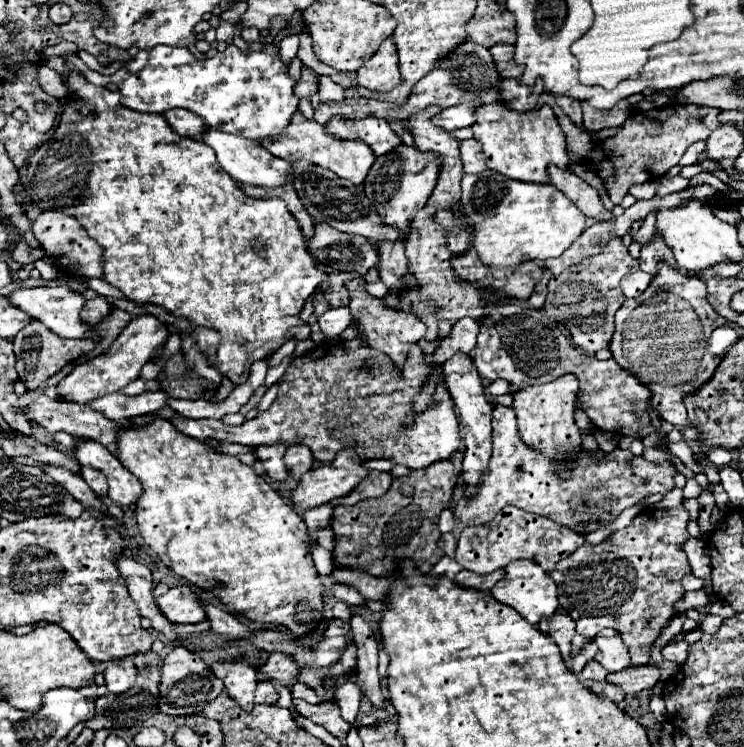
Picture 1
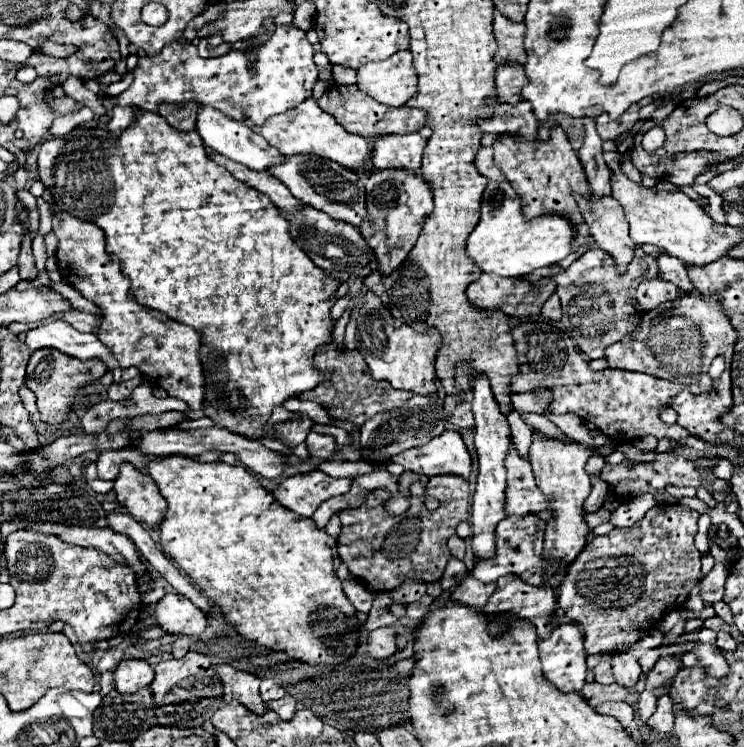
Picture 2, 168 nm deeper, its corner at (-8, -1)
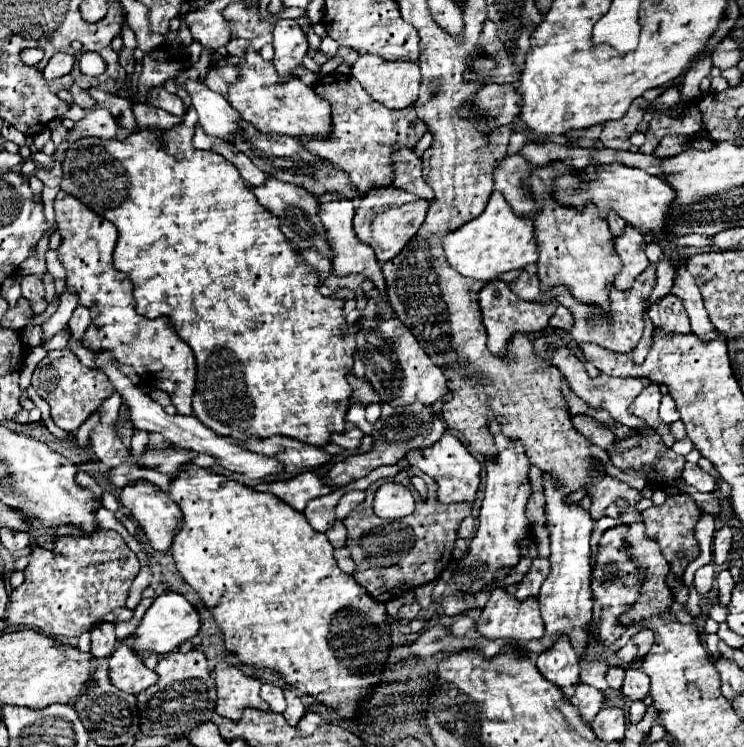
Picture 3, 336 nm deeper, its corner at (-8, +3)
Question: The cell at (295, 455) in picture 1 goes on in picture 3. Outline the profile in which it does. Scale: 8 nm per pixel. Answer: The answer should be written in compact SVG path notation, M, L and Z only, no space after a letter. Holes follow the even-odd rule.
M352 425L352 429L346 429L344 433L332 433L332 435L330 435L330 443L338 445L338 447L342 447L342 449L346 449L346 451L352 451L352 449L356 449L356 447L360 445L362 435L364 435L364 433Z

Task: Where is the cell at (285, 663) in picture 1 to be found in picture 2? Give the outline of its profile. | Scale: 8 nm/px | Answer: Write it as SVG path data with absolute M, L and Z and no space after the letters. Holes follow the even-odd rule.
M261 681L260 695L264 699L264 703L270 703L274 699L280 699L286 695L286 689L273 683L272 681Z

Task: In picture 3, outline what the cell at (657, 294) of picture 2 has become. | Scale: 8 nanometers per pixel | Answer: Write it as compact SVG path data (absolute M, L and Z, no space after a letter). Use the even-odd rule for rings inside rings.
M672 293L662 297L658 303L652 303L648 307L648 317L664 333L688 333L690 331L686 307L684 307L682 299L678 299Z

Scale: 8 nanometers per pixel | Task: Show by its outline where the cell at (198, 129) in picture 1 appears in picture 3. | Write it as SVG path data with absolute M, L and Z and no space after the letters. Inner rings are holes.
M164 87L152 89L150 95L148 95L148 101L152 105L156 105L156 107L160 107L160 109L172 113L172 115L176 115L176 117L184 117L184 113L186 113L186 107L184 107L182 99L178 95L168 93Z

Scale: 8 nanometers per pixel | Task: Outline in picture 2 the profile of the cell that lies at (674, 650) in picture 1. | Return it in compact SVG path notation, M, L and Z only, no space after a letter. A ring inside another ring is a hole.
M698 643L694 651L684 653L680 659L684 667L702 667L714 679L724 679L728 675L728 663L716 645Z

